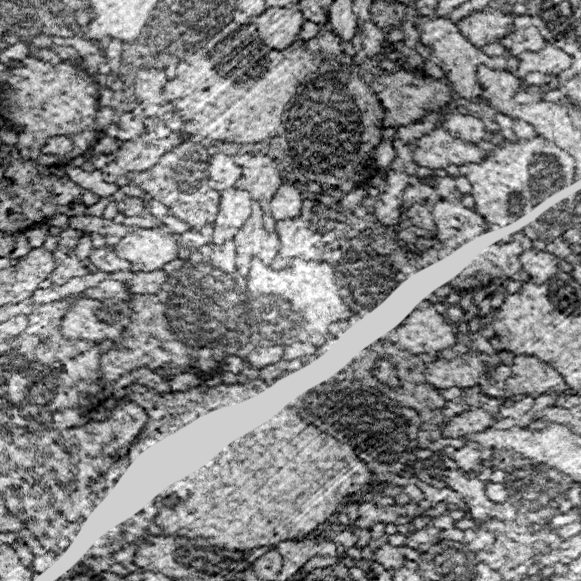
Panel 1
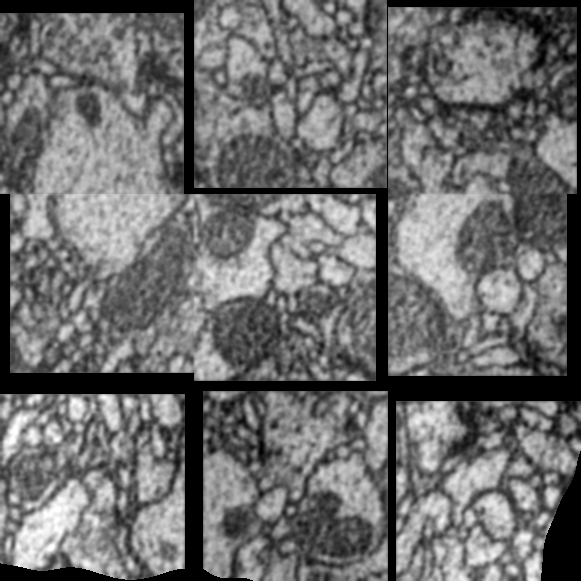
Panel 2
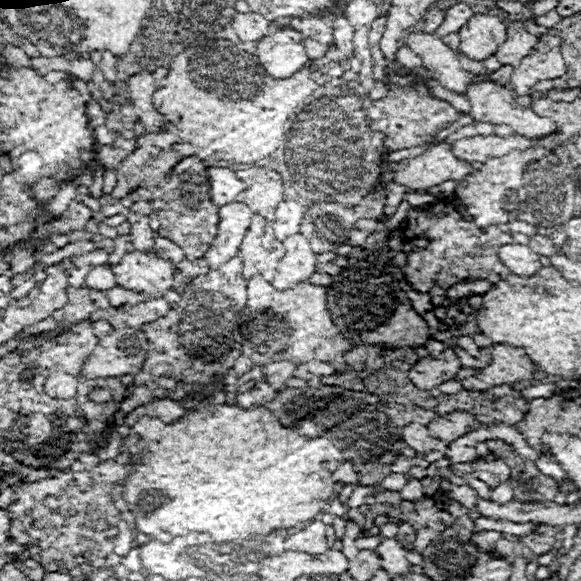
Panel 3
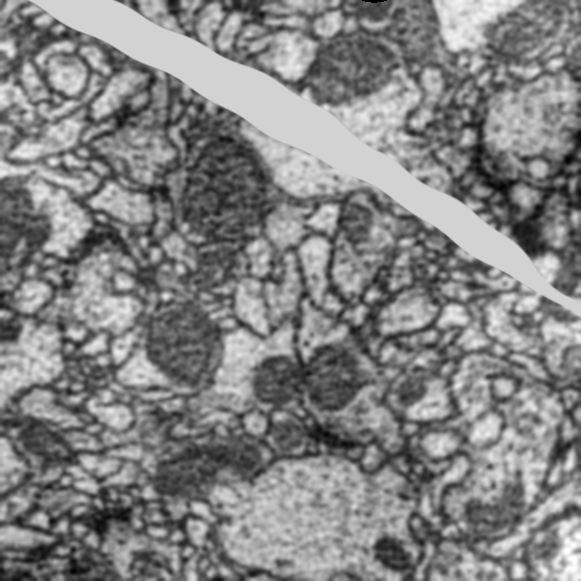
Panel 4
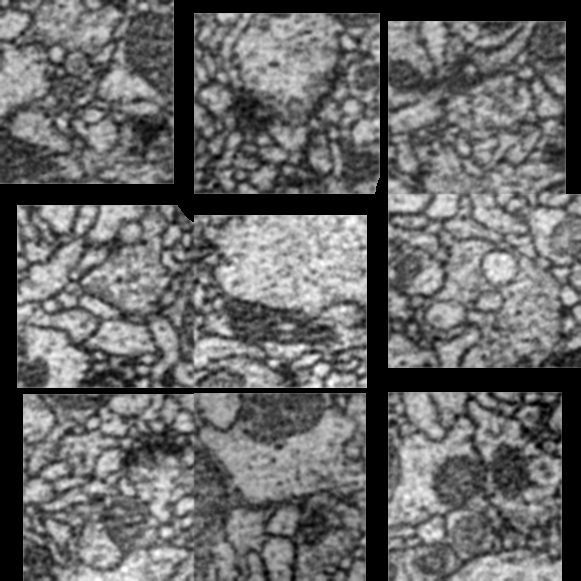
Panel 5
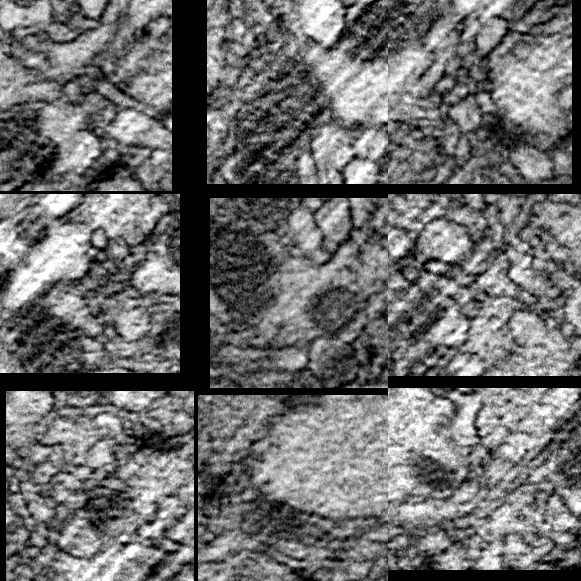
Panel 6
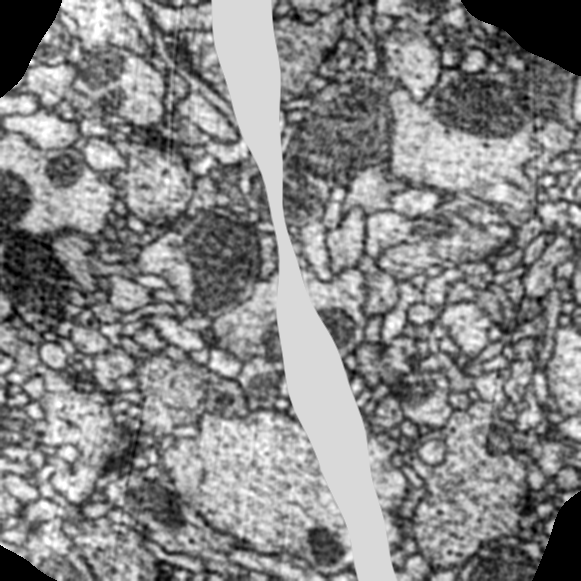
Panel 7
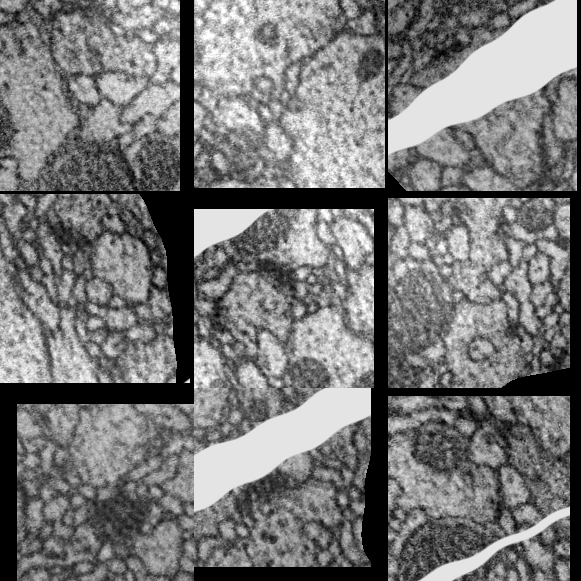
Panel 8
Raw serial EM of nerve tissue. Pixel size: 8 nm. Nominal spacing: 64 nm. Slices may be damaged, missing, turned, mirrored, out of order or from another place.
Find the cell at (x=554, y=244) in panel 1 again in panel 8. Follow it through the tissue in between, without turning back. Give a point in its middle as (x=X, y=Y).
(x=251, y=378)

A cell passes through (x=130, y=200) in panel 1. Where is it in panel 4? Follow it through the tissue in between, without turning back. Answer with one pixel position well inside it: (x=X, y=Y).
(x=400, y=274)

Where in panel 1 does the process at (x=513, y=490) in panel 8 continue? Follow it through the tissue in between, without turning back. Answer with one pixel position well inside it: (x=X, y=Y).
(x=260, y=357)

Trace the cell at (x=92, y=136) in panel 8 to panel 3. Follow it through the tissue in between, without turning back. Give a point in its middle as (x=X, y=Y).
(x=265, y=190)

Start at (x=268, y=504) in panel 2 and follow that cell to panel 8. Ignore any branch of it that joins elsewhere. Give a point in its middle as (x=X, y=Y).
(x=272, y=358)

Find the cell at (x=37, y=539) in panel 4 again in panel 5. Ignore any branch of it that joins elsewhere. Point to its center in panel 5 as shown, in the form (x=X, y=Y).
(x=36, y=491)

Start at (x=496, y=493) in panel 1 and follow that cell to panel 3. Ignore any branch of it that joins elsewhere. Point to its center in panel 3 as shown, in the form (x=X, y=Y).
(x=503, y=494)

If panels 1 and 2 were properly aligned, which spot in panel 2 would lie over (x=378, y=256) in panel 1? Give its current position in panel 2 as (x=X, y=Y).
(x=265, y=350)

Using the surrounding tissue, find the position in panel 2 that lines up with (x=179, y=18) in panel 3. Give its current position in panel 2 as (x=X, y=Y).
(x=553, y=196)

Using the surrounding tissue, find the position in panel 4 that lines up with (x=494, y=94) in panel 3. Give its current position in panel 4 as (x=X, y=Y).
(x=55, y=129)

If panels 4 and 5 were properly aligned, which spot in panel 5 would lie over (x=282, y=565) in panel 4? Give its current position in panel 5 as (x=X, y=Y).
(x=279, y=298)

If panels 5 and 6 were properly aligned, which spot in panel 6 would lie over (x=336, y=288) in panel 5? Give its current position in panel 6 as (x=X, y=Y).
(x=366, y=500)

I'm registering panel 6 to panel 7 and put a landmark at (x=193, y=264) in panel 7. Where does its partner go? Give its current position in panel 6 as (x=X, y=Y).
(x=215, y=284)

